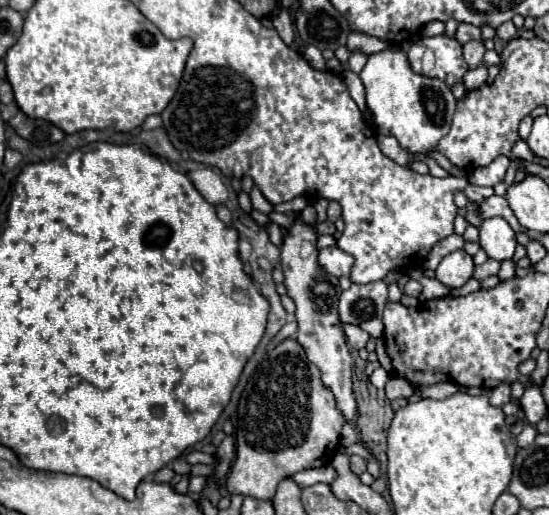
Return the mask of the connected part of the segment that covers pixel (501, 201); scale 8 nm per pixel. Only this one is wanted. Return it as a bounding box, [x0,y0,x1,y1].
[479,196,525,232]

